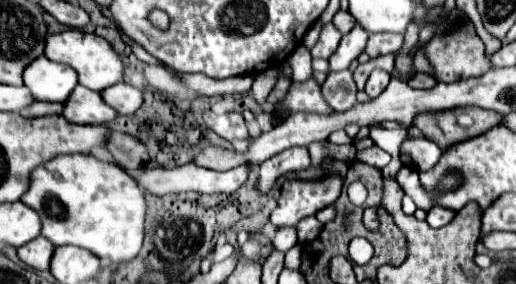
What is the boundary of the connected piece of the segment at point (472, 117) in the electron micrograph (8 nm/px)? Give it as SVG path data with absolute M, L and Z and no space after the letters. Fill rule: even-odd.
M456 108L448 112L448 116L438 116L438 134L428 140L434 140L442 150L448 150L454 144L488 132L498 122L498 112L488 112L484 108Z

